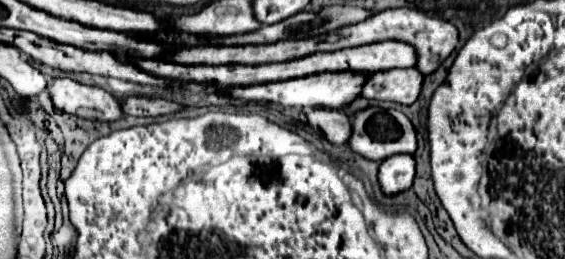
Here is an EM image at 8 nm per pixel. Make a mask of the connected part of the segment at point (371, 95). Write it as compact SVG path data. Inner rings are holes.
M391 68L369 74L361 88L361 96L369 100L391 100L399 104L413 104L421 92L423 74L417 68Z

